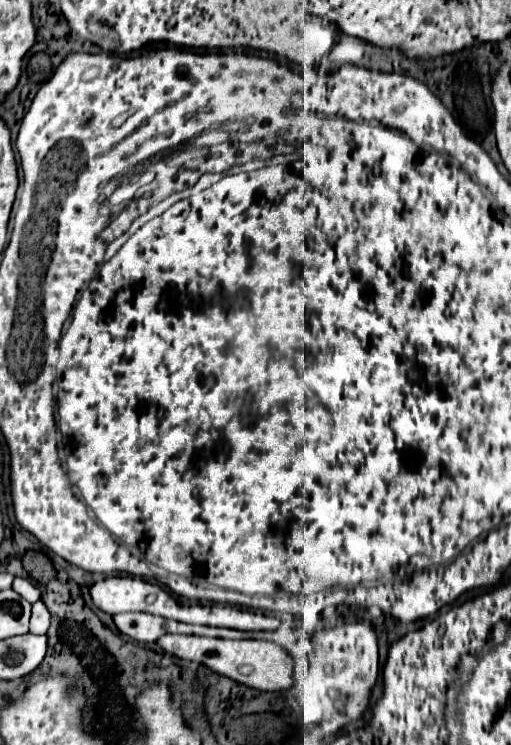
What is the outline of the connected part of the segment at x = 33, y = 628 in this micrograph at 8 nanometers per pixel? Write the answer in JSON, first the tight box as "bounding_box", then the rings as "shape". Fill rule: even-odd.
{"bounding_box":[30,602,50,634],"shape":[[[36,602],[32,604],[32,620],[30,620],[30,632],[32,634],[46,634],[50,626],[50,612],[44,604]]]}

